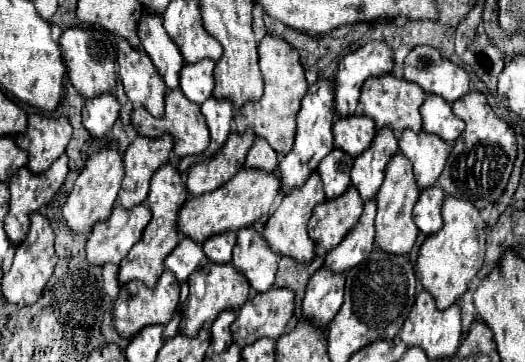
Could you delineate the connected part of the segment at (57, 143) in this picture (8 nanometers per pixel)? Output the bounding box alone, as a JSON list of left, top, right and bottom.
[16,115,72,173]

